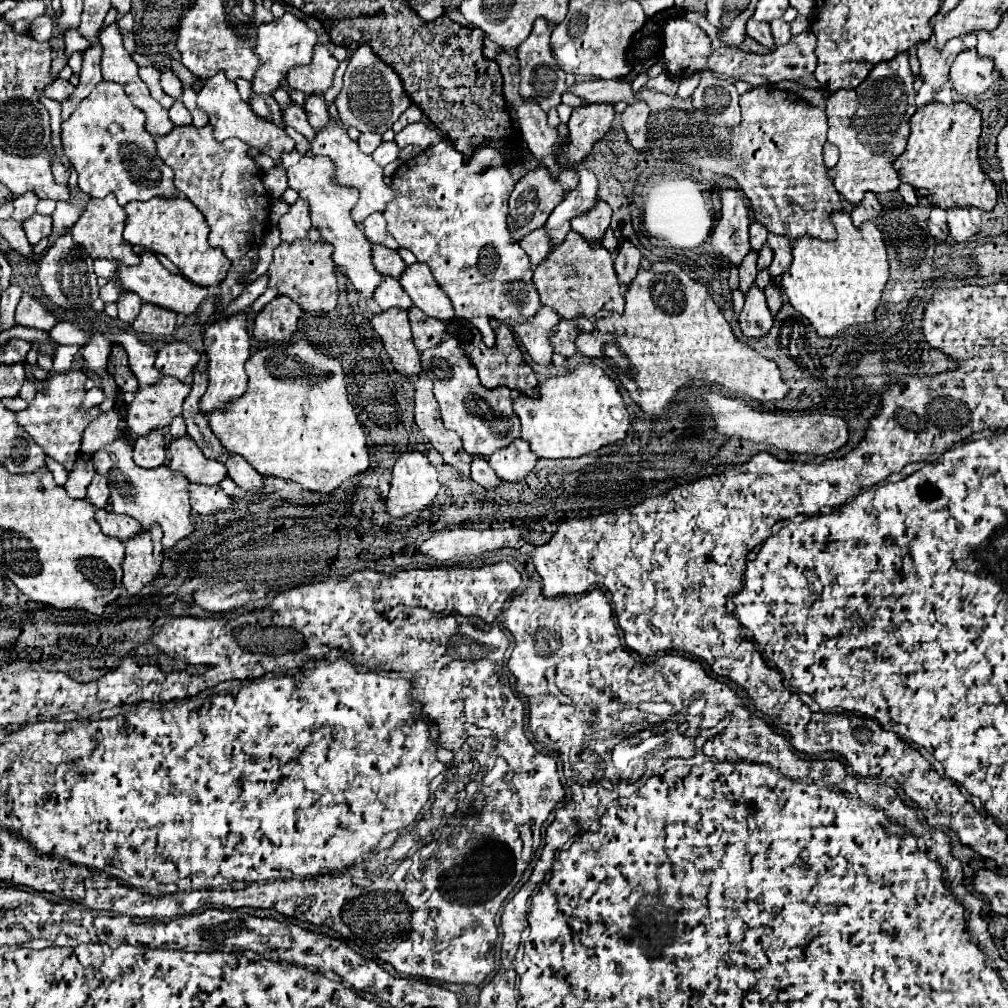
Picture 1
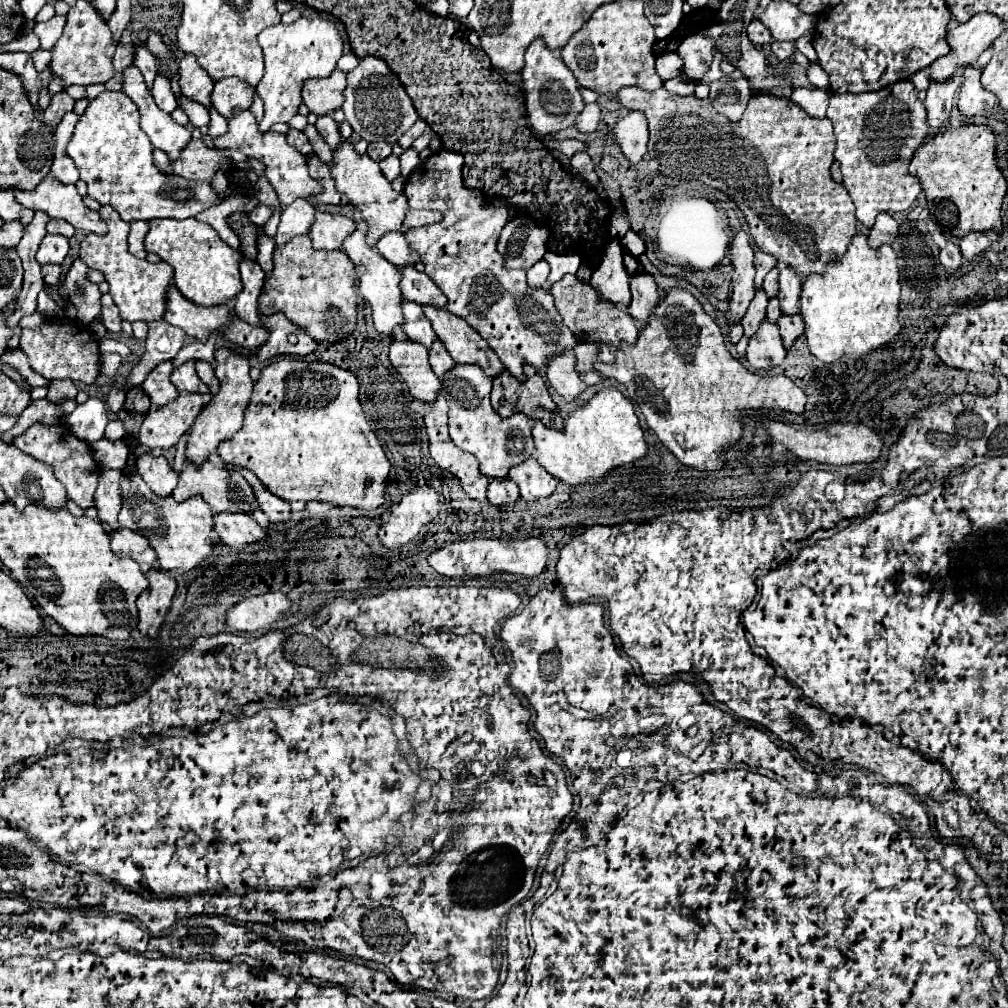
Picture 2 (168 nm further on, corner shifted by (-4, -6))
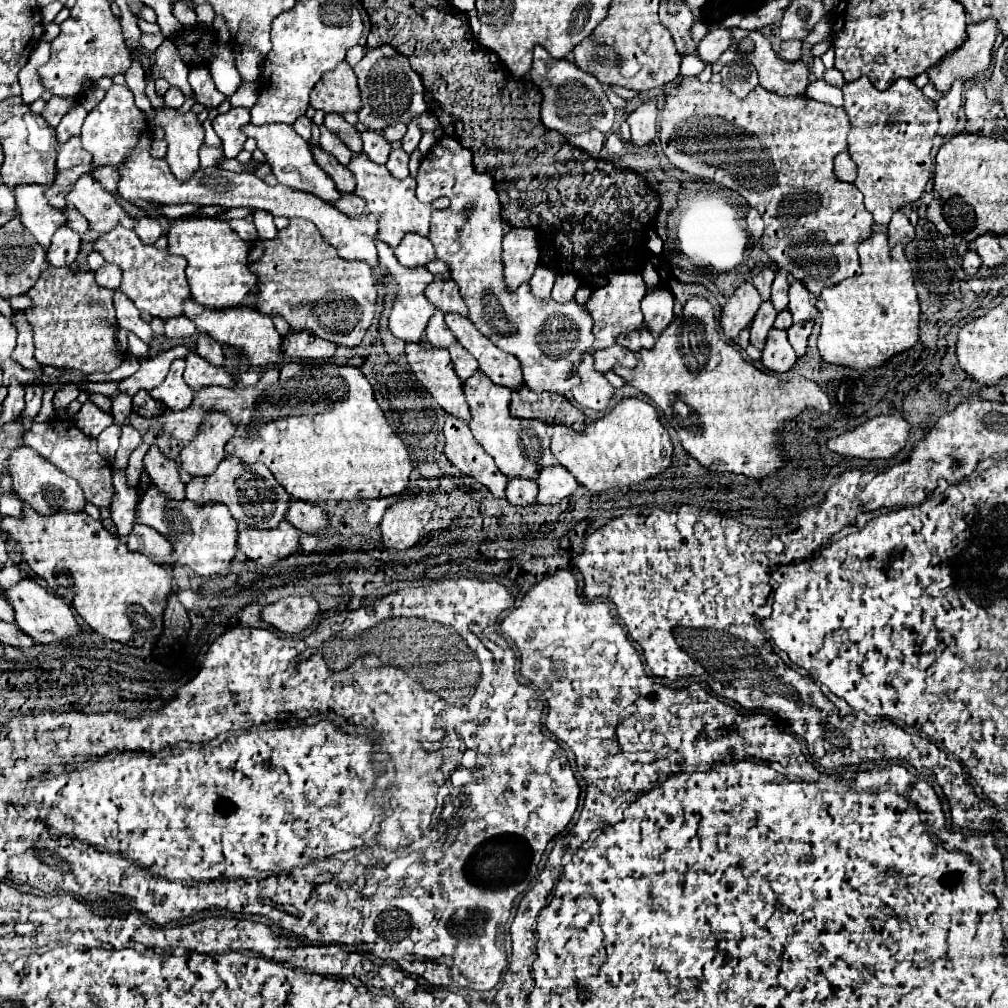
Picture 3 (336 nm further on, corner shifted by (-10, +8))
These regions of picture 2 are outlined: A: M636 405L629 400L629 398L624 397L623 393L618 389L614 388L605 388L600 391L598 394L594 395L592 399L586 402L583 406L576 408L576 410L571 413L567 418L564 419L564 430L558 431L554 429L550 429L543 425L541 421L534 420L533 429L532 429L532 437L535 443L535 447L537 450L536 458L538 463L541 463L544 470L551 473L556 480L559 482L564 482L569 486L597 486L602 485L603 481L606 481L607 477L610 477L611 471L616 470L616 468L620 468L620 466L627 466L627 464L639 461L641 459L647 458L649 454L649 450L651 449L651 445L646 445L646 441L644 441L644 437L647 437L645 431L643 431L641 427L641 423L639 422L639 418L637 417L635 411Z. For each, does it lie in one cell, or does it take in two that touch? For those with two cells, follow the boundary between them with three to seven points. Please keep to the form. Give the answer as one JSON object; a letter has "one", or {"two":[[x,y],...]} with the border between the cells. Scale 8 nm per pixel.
{"A":"one"}

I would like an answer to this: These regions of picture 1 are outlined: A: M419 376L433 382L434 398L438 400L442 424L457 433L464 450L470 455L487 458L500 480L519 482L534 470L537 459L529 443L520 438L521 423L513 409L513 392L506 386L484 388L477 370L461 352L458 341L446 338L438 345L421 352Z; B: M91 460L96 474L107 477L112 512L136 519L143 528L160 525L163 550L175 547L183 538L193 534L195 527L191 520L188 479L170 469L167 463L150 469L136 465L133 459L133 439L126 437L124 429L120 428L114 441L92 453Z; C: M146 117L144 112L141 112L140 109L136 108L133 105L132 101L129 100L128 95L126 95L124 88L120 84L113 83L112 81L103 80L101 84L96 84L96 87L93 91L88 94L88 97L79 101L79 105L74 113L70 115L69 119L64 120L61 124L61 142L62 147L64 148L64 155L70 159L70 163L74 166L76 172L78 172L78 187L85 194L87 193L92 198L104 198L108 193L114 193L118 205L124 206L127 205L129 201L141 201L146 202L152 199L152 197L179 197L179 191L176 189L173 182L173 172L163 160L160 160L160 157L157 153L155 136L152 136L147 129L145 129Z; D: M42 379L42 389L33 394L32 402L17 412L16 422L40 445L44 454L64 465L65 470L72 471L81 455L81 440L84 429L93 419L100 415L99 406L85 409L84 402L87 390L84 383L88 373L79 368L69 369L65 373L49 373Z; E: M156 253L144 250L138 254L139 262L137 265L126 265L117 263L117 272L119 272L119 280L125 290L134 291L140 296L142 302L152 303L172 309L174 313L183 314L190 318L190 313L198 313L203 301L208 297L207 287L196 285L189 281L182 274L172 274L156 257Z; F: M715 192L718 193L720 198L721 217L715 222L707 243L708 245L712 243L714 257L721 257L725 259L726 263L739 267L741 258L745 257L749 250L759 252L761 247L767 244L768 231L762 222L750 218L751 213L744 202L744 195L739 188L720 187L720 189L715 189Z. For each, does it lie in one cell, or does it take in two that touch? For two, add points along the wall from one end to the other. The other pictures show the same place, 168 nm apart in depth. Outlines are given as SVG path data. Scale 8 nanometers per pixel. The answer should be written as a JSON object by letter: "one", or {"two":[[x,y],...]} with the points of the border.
{"A":{"two":[[519,438],[511,440],[498,448],[487,458]]},"B":"one","C":"one","D":"one","E":"one","F":{"two":[[752,219],[748,225],[748,242],[751,249]]}}

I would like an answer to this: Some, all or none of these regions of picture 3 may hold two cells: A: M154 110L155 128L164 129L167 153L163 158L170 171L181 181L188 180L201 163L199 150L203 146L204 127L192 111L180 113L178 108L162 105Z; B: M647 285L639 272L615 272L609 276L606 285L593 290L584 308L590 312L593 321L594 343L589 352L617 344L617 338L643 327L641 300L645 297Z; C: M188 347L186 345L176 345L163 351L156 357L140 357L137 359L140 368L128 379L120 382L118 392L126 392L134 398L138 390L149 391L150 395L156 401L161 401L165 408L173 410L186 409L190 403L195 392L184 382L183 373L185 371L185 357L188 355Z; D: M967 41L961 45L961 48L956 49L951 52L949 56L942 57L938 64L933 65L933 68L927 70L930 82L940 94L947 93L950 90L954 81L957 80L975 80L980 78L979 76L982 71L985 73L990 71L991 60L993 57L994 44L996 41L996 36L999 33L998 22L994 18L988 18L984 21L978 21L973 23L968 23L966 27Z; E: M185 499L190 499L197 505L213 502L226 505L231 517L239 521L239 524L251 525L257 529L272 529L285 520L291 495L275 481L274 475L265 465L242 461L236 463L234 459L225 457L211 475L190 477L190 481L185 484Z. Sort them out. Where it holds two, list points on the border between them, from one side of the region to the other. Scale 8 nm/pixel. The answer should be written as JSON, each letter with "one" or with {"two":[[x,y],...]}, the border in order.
{"A":"one","B":"one","C":{"two":[[184,358],[176,358],[169,365],[169,369],[163,379],[149,391]]},"D":"one","E":"one"}

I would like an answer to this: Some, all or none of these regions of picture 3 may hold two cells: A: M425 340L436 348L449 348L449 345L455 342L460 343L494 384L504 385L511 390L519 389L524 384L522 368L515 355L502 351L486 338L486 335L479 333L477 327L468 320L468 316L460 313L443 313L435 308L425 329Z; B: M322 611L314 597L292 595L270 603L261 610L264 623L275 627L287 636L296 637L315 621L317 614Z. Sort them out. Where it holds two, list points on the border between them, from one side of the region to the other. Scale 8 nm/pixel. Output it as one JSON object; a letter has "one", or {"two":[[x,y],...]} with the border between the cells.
{"A":{"two":[[444,313],[443,320],[456,341]]},"B":"one"}

